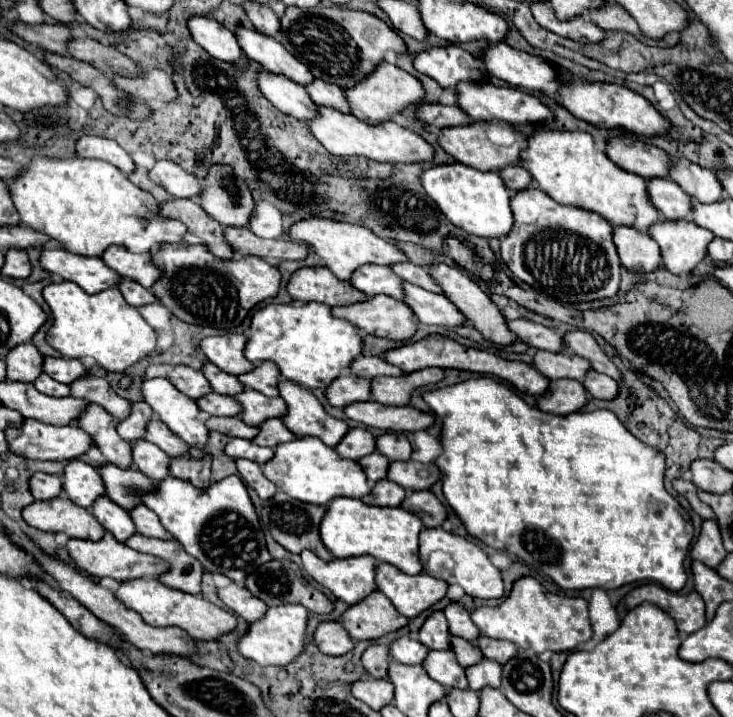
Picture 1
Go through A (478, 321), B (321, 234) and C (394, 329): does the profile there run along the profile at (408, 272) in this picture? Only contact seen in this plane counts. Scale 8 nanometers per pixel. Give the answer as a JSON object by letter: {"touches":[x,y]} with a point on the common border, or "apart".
{"A":{"touches":[433,279]},"B":{"touches":[397,262]},"C":"apart"}

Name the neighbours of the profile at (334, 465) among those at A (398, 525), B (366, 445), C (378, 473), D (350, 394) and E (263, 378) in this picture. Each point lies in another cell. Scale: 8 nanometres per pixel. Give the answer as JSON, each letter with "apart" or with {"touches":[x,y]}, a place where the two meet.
{"A":{"touches":[342,496]},"B":{"touches":[344,457]},"C":{"touches":[364,473]},"D":"apart","E":"apart"}

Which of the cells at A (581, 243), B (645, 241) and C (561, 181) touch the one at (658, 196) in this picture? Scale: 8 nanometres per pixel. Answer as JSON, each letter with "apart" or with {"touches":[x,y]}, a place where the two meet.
{"A":"apart","B":"apart","C":{"touches":[650,200]}}

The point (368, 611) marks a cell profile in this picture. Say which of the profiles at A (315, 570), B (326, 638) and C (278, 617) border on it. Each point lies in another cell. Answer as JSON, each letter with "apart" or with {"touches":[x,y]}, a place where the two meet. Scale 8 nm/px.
{"A":{"touches":[363,598]},"B":{"touches":[346,631]},"C":"apart"}

